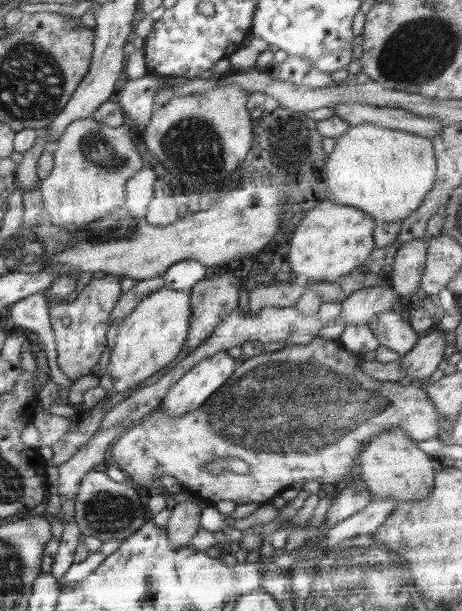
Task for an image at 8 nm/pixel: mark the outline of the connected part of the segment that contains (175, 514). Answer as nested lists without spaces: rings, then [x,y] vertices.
[[[194,498],[178,503],[171,509],[165,529],[173,547],[189,545],[200,528],[202,509],[203,506],[199,506]]]

